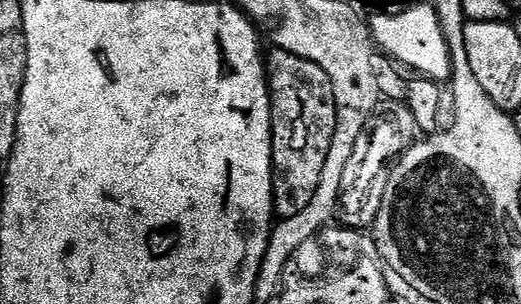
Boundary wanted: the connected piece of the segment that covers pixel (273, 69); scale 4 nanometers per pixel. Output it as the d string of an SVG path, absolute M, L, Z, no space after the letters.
M277 47L271 50L265 58L265 63L266 83L270 87L274 211L279 218L283 218L300 215L300 211L304 211L304 207L312 203L312 195L316 195L316 187L320 187L320 175L324 175L324 163L328 163L328 147L332 147L332 139L336 135L338 99L332 91L332 79L328 79L324 67L316 67L316 63L308 59L300 59L300 55L292 55Z

